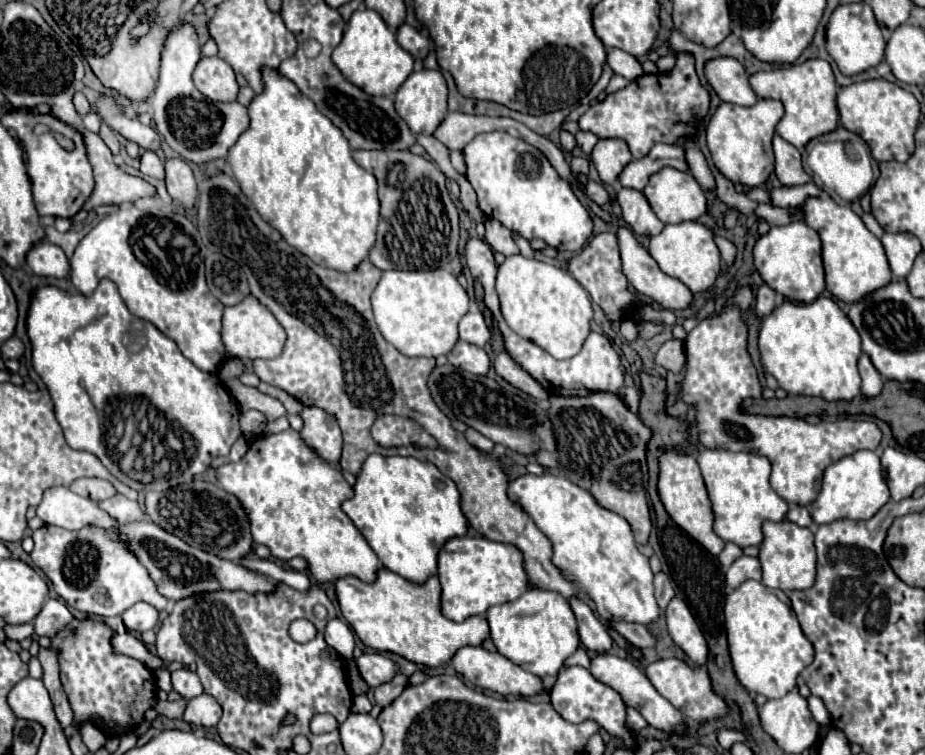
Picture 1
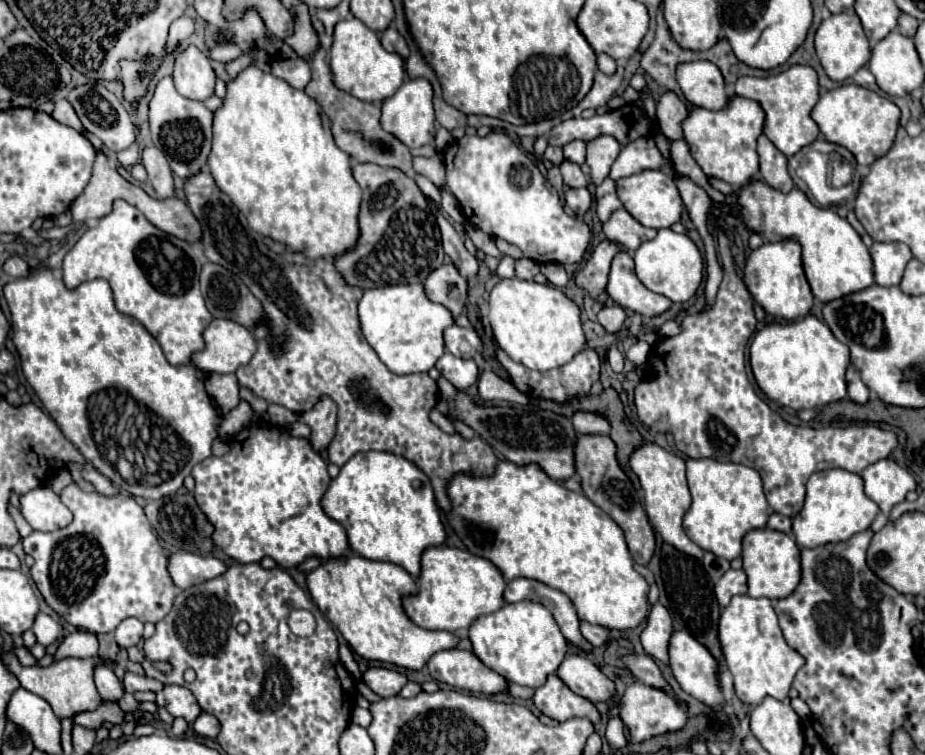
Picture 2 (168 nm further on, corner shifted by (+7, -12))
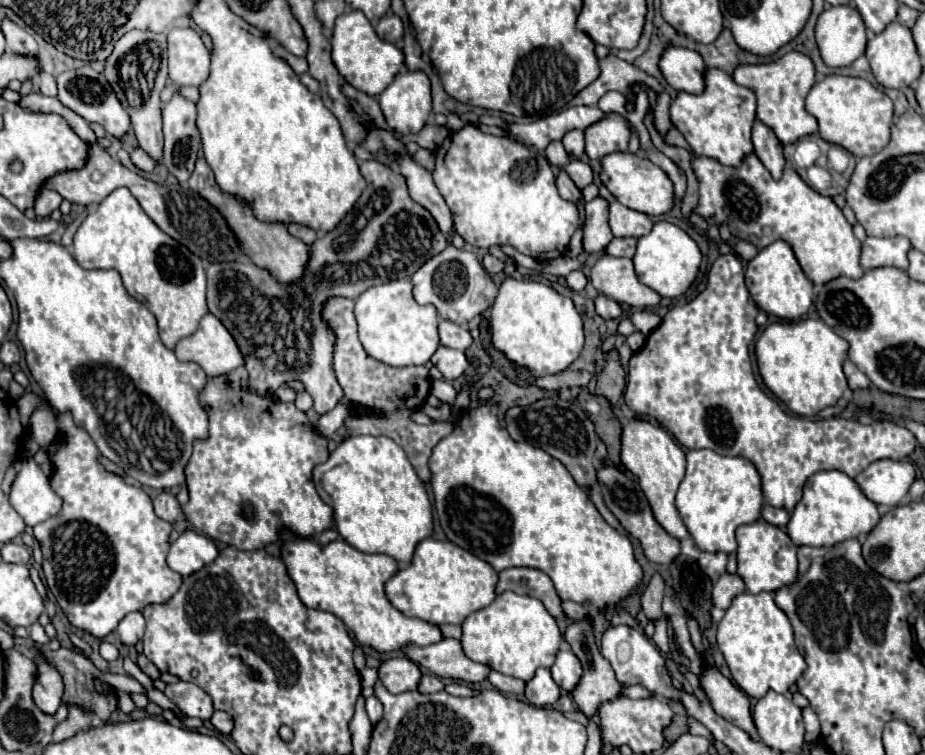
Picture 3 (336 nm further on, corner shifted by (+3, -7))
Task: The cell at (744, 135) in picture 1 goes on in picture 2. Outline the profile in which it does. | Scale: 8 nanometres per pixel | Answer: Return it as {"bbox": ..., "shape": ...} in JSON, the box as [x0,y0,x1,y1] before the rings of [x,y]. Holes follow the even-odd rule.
{"bbox":[684,95,764,187],"shape":[[[734,95],[730,105],[722,111],[708,111],[696,107],[684,121],[684,139],[690,147],[692,157],[704,169],[708,177],[722,179],[734,187],[746,185],[758,173],[758,153],[756,141],[764,131],[764,109],[750,99]]]}

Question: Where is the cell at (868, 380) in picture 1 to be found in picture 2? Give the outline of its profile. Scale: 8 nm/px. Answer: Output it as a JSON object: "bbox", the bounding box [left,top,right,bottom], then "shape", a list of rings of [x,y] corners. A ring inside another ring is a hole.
{"bbox":[846,365,870,403],"shape":[[[852,365],[846,371],[846,381],[848,381],[848,397],[854,403],[866,403],[868,401],[868,395],[870,395],[870,389],[862,383],[860,375],[856,373],[856,369]]]}

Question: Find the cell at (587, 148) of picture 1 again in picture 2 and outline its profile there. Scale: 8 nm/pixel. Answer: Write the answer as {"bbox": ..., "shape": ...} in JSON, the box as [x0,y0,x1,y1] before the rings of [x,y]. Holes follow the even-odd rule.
{"bbox":[564,141,586,165],"shape":[[[570,141],[566,147],[564,147],[564,157],[572,163],[578,163],[582,165],[584,159],[586,159],[586,143],[584,141]]]}

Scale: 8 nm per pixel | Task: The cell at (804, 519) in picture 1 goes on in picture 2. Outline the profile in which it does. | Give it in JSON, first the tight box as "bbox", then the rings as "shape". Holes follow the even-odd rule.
{"bbox":[768,513,792,535],"shape":[[[772,513],[768,519],[768,529],[776,529],[776,531],[792,535],[792,519],[780,513]]]}

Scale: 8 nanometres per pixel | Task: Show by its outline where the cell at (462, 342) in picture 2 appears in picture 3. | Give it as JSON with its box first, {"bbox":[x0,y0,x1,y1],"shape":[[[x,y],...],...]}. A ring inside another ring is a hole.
{"bbox":[438,320,472,350],"shape":[[[440,320],[438,336],[440,336],[442,346],[456,348],[456,350],[466,350],[472,344],[472,336],[470,336],[468,328],[458,326],[458,324],[450,324],[450,320]]]}

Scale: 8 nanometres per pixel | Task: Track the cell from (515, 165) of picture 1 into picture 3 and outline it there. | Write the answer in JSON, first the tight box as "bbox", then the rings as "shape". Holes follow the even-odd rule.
{"bbox":[434,126,582,262],"shape":[[[464,126],[438,146],[434,152],[434,182],[452,210],[454,230],[472,246],[488,250],[494,244],[510,244],[520,254],[532,256],[538,262],[548,262],[566,252],[572,234],[582,226],[578,206],[558,196],[556,178],[550,170],[548,160],[540,152],[532,152],[522,144],[514,144],[508,138],[492,136],[476,130],[474,126]]]}

